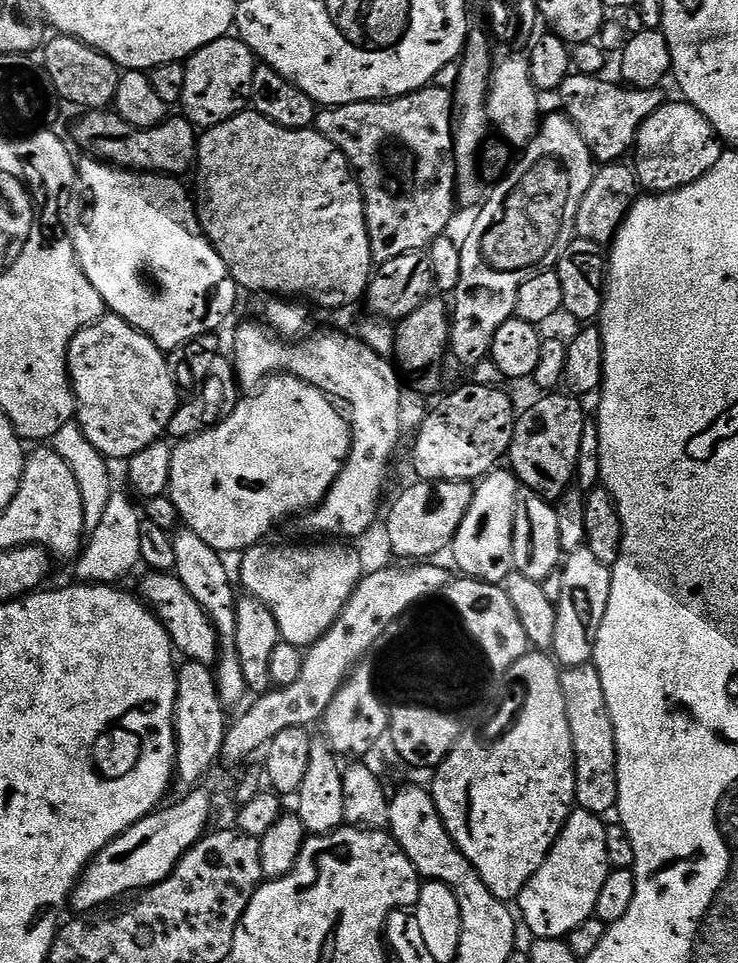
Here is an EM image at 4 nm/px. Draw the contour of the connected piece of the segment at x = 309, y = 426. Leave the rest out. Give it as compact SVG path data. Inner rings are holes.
M277 374L269 376L253 392L256 393L253 396L246 397L245 400L244 397L237 399L235 410L230 415L225 416L220 423L214 425L213 428L208 428L202 434L192 436L188 440L179 441L172 450L170 482L166 494L174 502L180 520L186 527L194 530L194 534L198 534L198 538L202 538L202 542L206 542L214 551L221 554L229 554L228 552L243 553L245 550L254 547L255 544L261 543L267 537L264 535L271 530L272 524L286 519L287 516L297 515L296 517L299 517L315 508L317 504L322 503L330 490L330 486L334 486L334 482L350 454L350 446L352 445L352 425L349 424L347 415L333 403L325 392L318 390L310 382L306 382L297 376Z

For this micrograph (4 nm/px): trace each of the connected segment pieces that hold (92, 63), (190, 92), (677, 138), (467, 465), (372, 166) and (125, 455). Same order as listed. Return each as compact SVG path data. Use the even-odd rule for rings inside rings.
M56 34L42 49L42 63L52 83L52 89L61 101L73 104L79 110L104 110L116 99L122 72L106 54L94 50L86 42L73 36Z
M232 34L199 48L184 64L186 90L182 90L183 115L197 129L207 130L245 111L250 104L252 75L257 63L244 41Z
M665 104L636 131L634 145L634 171L637 185L645 193L673 192L702 178L722 154L722 141L712 128L712 123L692 104Z
M467 382L461 388L456 388L440 405L433 407L428 413L428 417L425 420L420 421L419 428L414 433L414 439L416 439L416 445L412 448L412 468L417 472L419 479L424 482L431 482L434 480L467 480L469 482L479 481L481 478L488 475L497 467L496 464L499 460L503 461L508 454L508 447L512 444L512 431L516 429L516 422L518 419L517 409L512 409L512 400L503 392L503 387L493 386L491 384L478 384L475 382Z
M429 86L411 92L409 96L328 106L317 111L314 128L334 142L349 165L358 170L373 261L383 262L402 258L402 254L423 252L434 238L449 231L452 211L458 205L456 149L452 146L452 92L449 89Z
M105 314L89 328L83 328L68 348L68 374L76 393L76 416L80 429L90 438L93 446L109 461L127 461L138 450L146 450L168 431L170 418L178 407L178 389L173 369L168 368L165 353L145 332L130 326L121 316Z

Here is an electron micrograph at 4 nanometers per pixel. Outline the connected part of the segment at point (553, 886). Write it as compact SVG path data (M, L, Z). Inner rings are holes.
M573 811L546 862L542 862L534 878L530 878L528 885L520 891L518 905L523 927L525 924L537 940L565 939L595 913L598 893L602 891L602 882L606 882L609 871L605 821L593 812Z

